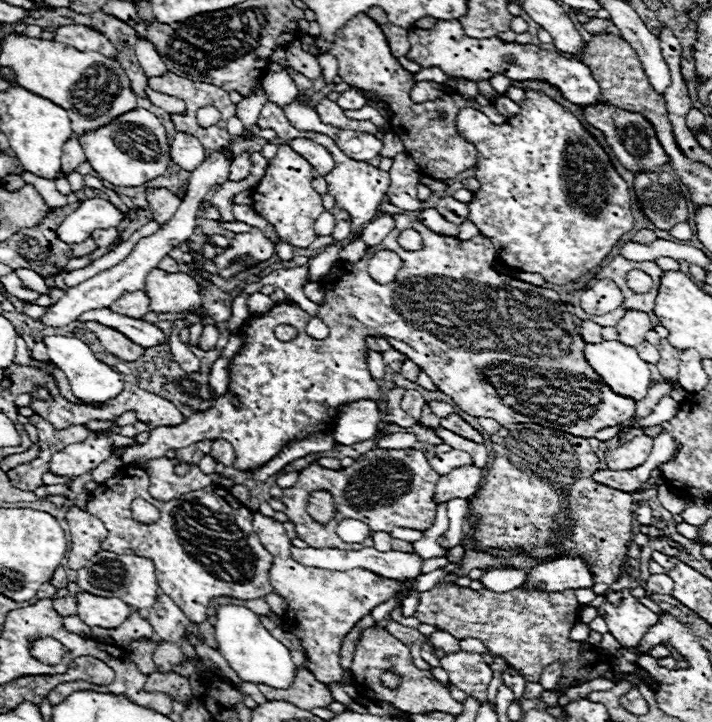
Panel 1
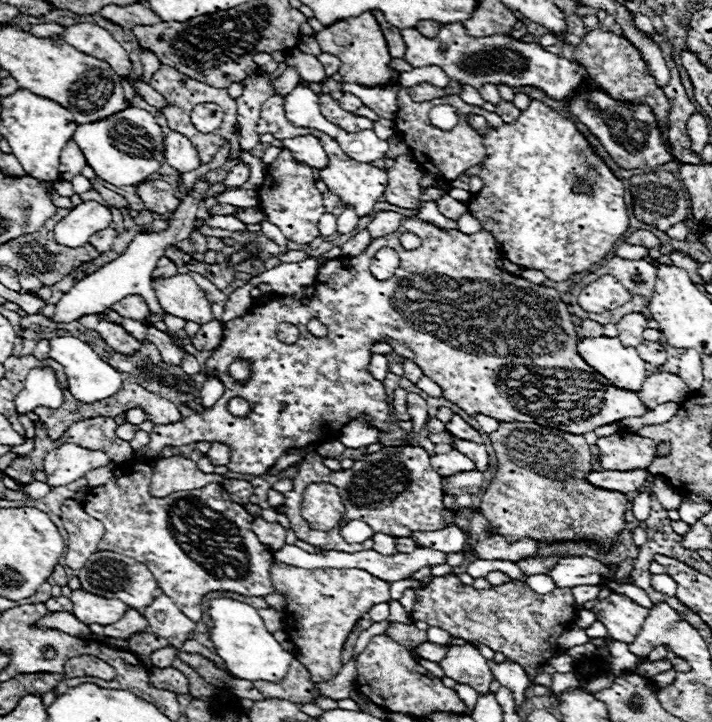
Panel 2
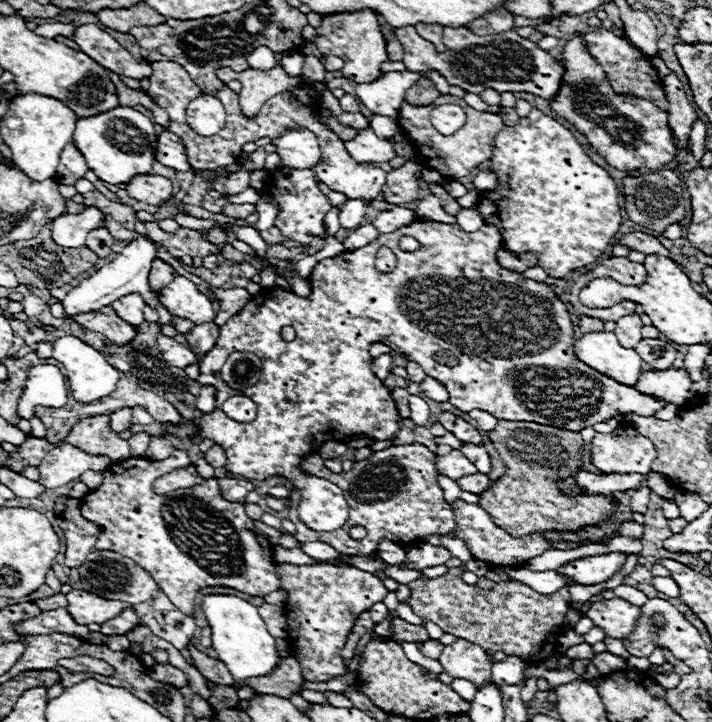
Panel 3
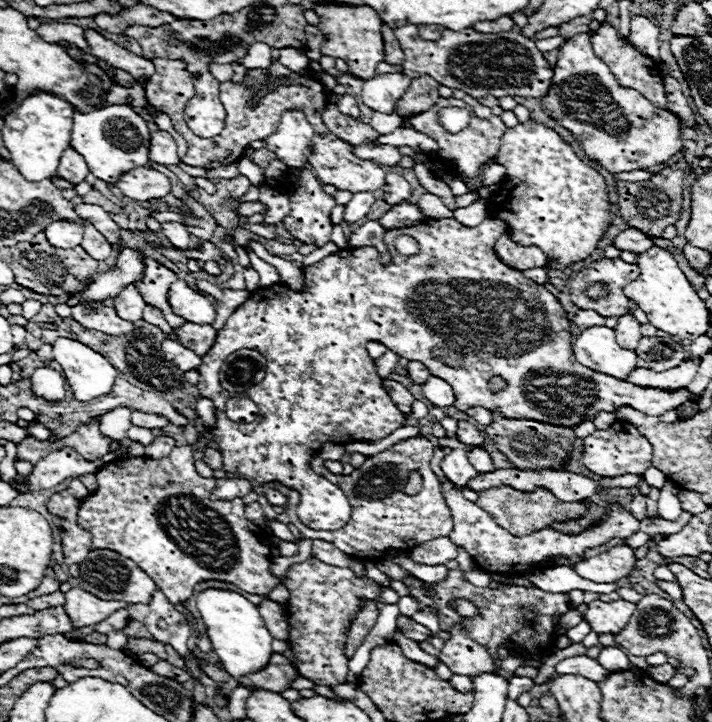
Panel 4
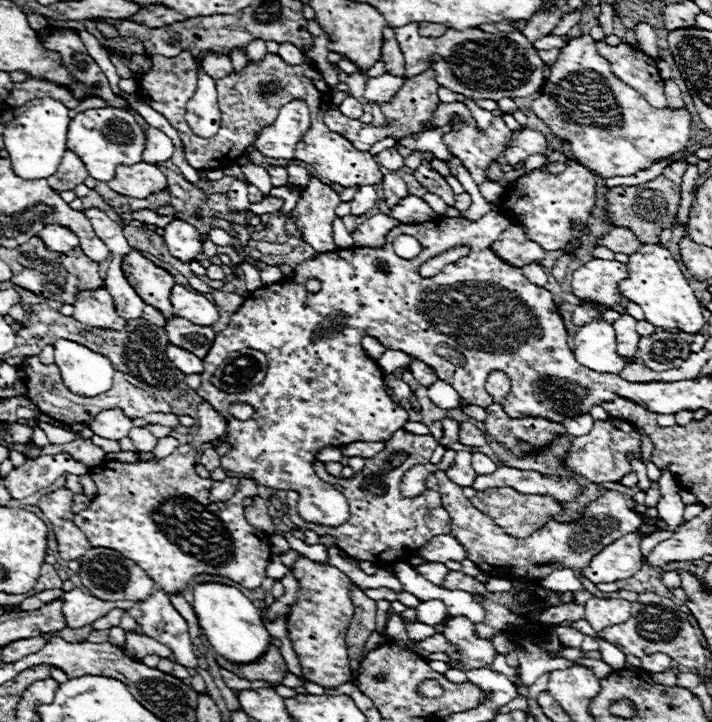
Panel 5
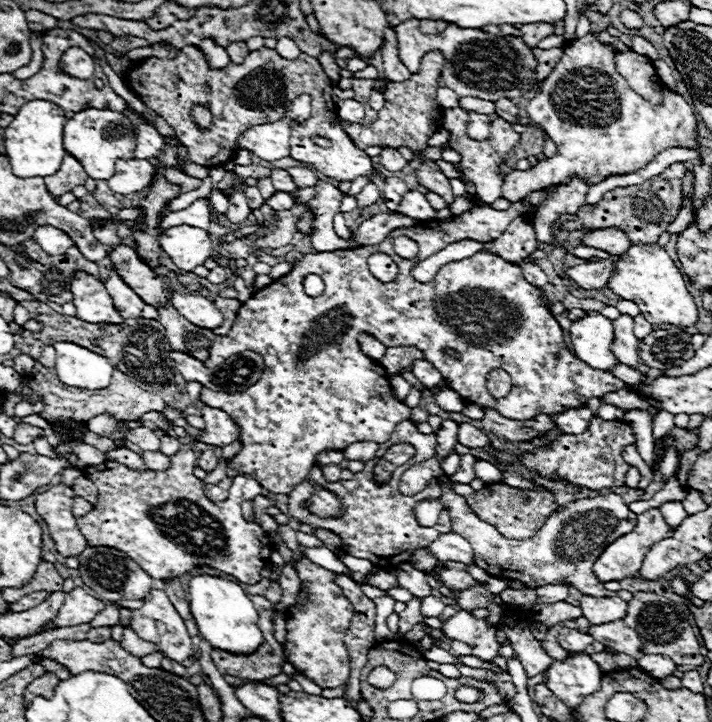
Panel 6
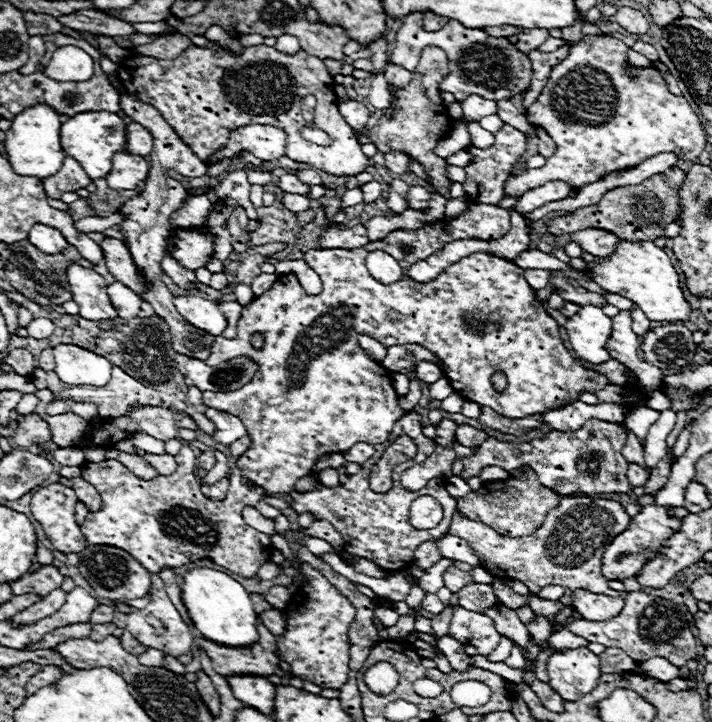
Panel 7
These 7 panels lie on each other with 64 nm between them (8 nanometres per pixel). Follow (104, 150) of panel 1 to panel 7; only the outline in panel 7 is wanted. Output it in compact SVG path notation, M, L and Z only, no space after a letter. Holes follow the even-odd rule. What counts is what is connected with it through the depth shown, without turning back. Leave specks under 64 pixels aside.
M82 112L64 122L60 128L60 144L64 146L64 154L76 158L76 162L84 166L84 172L94 180L106 176L112 168L112 154L124 150L124 132L126 124L114 112Z

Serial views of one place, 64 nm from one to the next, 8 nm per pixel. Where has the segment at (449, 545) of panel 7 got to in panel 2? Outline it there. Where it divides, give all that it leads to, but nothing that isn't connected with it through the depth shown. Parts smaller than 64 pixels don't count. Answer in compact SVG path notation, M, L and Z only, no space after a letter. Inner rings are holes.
M284 546L282 550L274 552L274 558L278 562L284 564L292 564L292 566L300 566L300 568L362 568L370 574L374 574L376 578L384 580L384 582L394 582L394 580L402 580L408 578L412 572L424 568L424 566L436 566L436 564L444 564L446 562L446 554L440 550L432 550L432 548L424 548L424 546L416 546L414 552L410 554L396 554L396 556L382 556L374 550L362 550L356 554L348 554L348 552L334 552L334 550L326 550L322 554L310 554L304 552L298 546Z

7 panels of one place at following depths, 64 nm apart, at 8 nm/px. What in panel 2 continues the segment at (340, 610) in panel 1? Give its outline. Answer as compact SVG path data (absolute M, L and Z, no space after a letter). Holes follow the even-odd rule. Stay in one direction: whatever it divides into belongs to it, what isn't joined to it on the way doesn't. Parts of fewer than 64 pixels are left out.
M254 518L252 530L270 550L278 550L284 546L284 528L280 524L270 524L262 518ZM274 562L272 584L276 592L284 594L288 600L288 606L284 610L284 630L296 644L298 660L308 668L312 682L326 682L340 672L340 652L348 634L352 632L362 614L366 614L374 604L386 602L390 596L388 582L374 578L366 570L358 568L304 570L298 566Z

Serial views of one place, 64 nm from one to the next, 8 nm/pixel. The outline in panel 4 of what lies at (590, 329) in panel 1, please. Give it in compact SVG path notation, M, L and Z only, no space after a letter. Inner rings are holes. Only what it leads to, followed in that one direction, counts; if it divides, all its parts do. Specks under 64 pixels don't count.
M576 310L572 322L576 326L580 326L580 330L584 330L588 326L600 326L600 324L604 324L604 316L596 314L594 310Z

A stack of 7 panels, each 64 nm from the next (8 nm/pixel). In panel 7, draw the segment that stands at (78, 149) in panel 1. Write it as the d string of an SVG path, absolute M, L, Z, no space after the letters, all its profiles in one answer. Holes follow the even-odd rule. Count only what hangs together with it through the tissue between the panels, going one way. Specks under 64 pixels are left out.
M66 156L60 172L54 174L52 178L44 178L42 184L44 184L44 192L50 198L60 198L64 192L76 192L80 188L86 188L90 184L90 176L74 158Z

